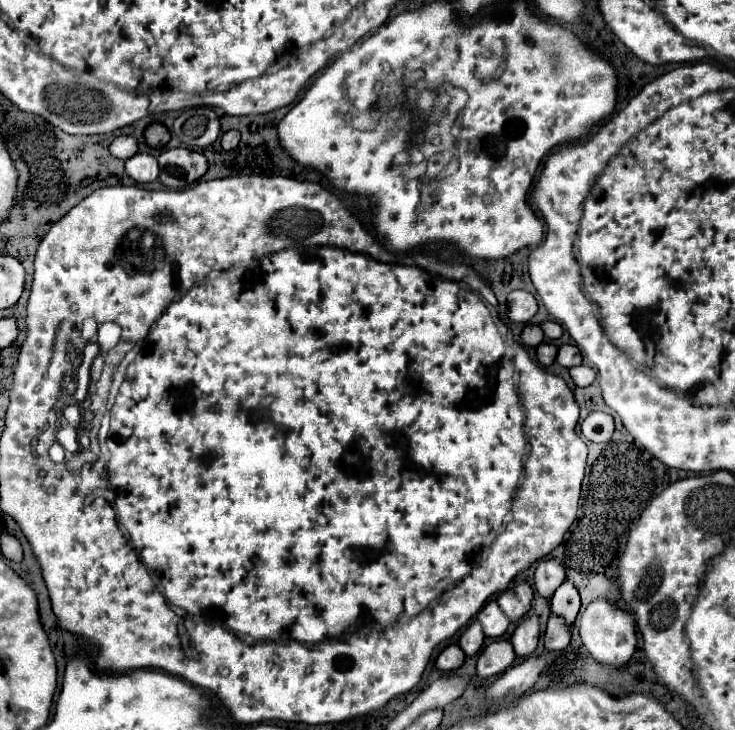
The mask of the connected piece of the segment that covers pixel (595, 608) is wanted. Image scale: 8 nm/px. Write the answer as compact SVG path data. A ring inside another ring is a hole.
M594 599L580 619L580 639L596 661L608 665L624 665L636 651L634 617L606 599Z

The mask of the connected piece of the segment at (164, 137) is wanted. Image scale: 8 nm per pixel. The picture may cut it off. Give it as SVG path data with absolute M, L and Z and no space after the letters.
M152 123L152 125L146 129L144 137L146 137L146 143L148 143L150 147L154 147L154 149L164 149L166 143L170 141L170 133L168 133L168 129L166 129L162 123Z

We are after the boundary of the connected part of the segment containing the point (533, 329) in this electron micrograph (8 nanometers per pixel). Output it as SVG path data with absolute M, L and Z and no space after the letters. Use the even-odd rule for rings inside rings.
M528 323L528 325L524 327L524 331L522 331L520 339L522 339L522 343L524 343L524 345L536 347L536 345L540 345L540 343L544 341L544 333L542 333L542 329L540 329L538 325L532 325L532 323Z

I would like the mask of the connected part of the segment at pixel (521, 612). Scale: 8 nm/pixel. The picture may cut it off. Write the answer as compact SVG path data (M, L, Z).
M516 581L516 583L512 583L512 589L506 589L504 593L500 593L500 597L496 601L498 601L500 609L510 617L510 621L518 623L530 611L532 595L534 595L534 591L526 581Z

